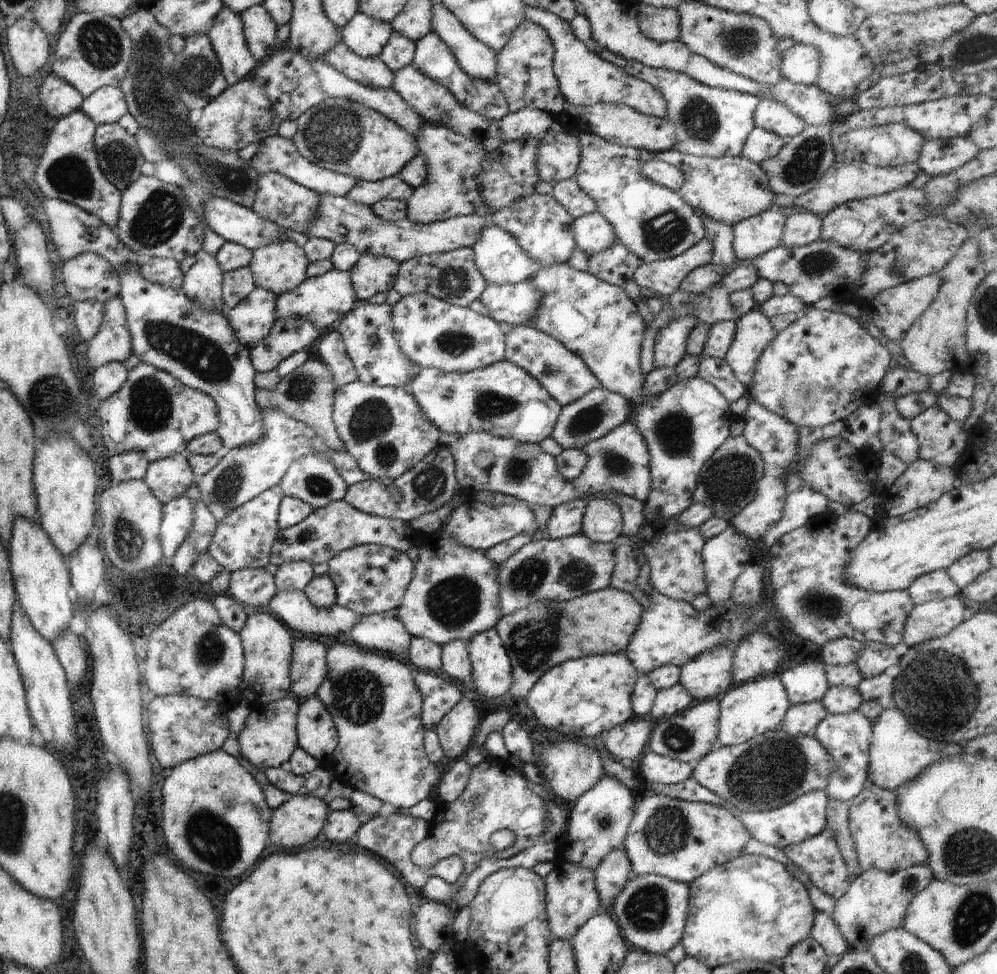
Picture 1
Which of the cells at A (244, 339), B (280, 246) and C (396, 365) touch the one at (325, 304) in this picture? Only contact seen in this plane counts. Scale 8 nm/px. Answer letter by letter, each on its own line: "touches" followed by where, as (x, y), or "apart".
A: touches (274, 308)
B: touches (292, 288)
C: touches (341, 317)

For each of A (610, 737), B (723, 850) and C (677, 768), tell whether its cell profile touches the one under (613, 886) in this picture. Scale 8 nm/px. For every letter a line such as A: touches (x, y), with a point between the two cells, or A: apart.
A: apart
B: touches (628, 860)
C: apart

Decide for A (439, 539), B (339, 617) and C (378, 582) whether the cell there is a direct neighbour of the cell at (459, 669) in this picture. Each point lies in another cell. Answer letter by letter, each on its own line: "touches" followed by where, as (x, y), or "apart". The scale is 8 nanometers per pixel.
A: touches (453, 639)
B: apart
C: apart

